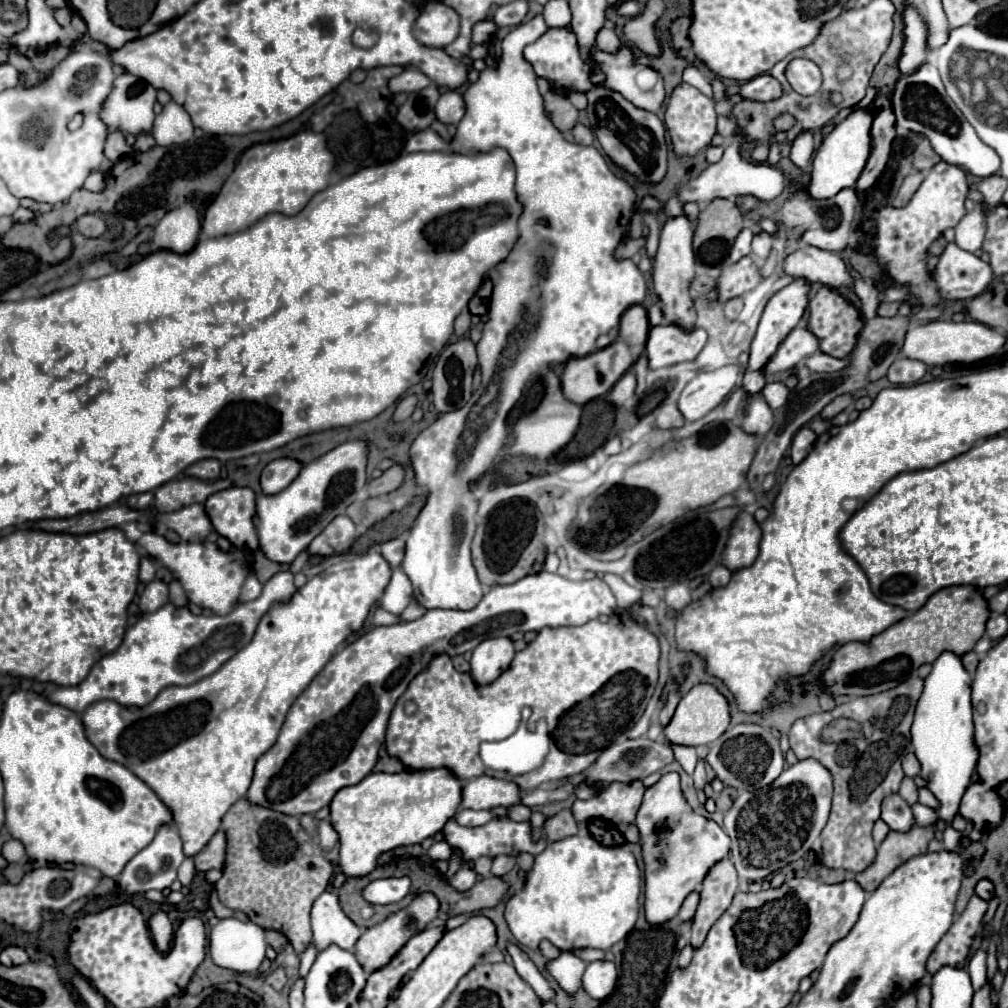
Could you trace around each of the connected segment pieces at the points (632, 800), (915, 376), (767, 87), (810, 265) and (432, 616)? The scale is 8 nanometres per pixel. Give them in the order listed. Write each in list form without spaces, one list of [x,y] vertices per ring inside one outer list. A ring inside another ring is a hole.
[[[641,781],[611,783],[607,789],[597,791],[597,795],[593,795],[587,801],[575,799],[573,817],[577,821],[601,817],[615,825],[629,825],[635,819],[635,811],[639,809],[643,791],[645,785]]]
[[[899,357],[889,367],[887,379],[891,383],[895,383],[895,385],[913,385],[913,383],[919,383],[921,381],[921,377],[925,375],[925,369],[927,369],[925,363]]]
[[[763,73],[763,75],[757,75],[757,77],[749,79],[749,81],[745,81],[745,83],[741,85],[741,91],[739,91],[739,93],[741,93],[745,99],[771,101],[771,99],[781,97],[783,89],[779,89],[779,87],[781,87],[781,83],[779,83],[773,75]]]
[[[813,245],[787,255],[783,259],[783,271],[793,279],[807,279],[807,283],[821,283],[827,287],[851,287],[853,283],[843,259],[837,253],[823,251]]]
[[[541,571],[511,585],[491,587],[479,605],[469,611],[427,611],[417,621],[373,627],[339,649],[291,705],[275,745],[257,761],[247,799],[285,815],[315,813],[329,805],[335,791],[367,777],[385,741],[383,727],[387,727],[395,701],[437,653],[455,657],[473,651],[483,639],[511,637],[519,631],[527,633],[543,627],[579,625],[615,611],[615,597],[601,577],[569,581]]]

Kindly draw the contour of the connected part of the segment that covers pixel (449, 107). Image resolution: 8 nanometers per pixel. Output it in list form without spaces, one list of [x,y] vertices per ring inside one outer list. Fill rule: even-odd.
[[[447,89],[441,93],[439,103],[435,105],[435,115],[441,123],[459,123],[465,115],[465,101],[457,89]]]

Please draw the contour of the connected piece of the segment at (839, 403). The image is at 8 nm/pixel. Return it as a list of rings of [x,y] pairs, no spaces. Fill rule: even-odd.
[[[839,395],[839,397],[835,397],[835,399],[821,411],[821,417],[823,417],[823,419],[833,419],[837,413],[841,413],[843,409],[847,409],[851,403],[853,403],[853,395]]]

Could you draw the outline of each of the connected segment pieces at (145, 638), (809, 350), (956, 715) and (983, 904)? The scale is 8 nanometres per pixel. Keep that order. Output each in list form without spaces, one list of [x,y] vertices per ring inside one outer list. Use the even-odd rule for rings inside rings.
[[[281,571],[263,585],[263,593],[255,601],[239,603],[235,611],[225,617],[193,615],[187,607],[165,603],[157,611],[141,615],[141,619],[127,629],[123,643],[113,653],[103,655],[93,665],[85,681],[73,687],[51,687],[45,695],[53,703],[59,703],[79,715],[93,701],[105,699],[111,699],[123,707],[145,707],[163,687],[191,685],[215,673],[231,655],[253,639],[255,627],[265,611],[277,601],[287,601],[295,591],[293,573]]]
[[[799,323],[787,339],[779,345],[779,351],[771,357],[771,363],[767,363],[767,373],[781,373],[797,363],[801,363],[807,355],[813,355],[819,351],[819,337],[815,337],[807,323]]]
[[[945,651],[941,653],[931,673],[925,677],[925,689],[915,707],[915,719],[911,725],[911,743],[921,763],[921,777],[927,781],[927,789],[939,801],[939,817],[947,823],[959,811],[961,797],[971,783],[979,749],[973,739],[973,715],[971,715],[971,675],[961,663],[961,657]]]
[[[977,895],[969,899],[967,909],[953,921],[951,929],[943,935],[943,939],[933,949],[927,961],[929,973],[935,973],[939,971],[939,967],[945,967],[945,965],[957,967],[967,959],[969,947],[973,943],[973,937],[977,935],[981,919],[987,913],[987,907],[989,903],[985,899],[979,899]]]

